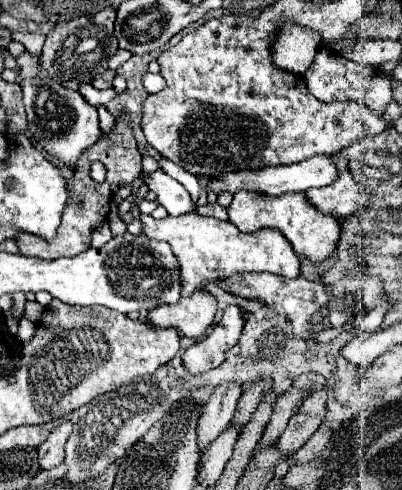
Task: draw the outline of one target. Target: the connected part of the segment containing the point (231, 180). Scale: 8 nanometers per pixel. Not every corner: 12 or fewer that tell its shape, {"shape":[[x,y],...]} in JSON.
{"shape":[[332,158],[222,174],[208,190],[280,196],[338,180]]}

